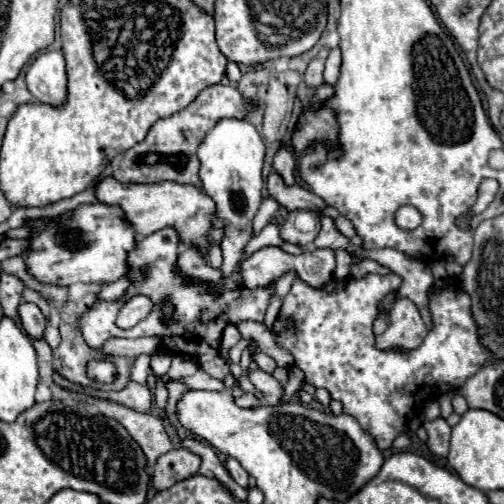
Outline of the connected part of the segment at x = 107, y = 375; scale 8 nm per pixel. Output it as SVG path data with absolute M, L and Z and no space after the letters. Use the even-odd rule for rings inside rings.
M106 359L88 363L88 375L102 381L102 383L110 383L114 379L114 373L116 373L114 365L110 361L106 361Z

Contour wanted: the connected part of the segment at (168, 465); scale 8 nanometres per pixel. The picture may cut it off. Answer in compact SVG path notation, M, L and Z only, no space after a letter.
M182 447L172 449L156 461L154 473L152 473L152 485L156 491L170 489L178 481L184 481L196 475L198 467L200 467L200 459L196 459L196 455L192 455L188 449L182 449Z

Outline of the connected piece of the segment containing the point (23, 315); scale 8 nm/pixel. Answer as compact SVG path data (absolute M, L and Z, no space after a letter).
M22 303L18 307L20 311L20 321L24 331L32 337L32 339L44 339L44 329L46 329L46 319L42 315L42 311L34 305L34 303Z

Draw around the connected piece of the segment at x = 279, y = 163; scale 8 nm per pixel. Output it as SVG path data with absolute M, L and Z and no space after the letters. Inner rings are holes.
M284 143L284 145L278 149L276 157L274 157L274 171L284 177L286 185L292 185L292 183L296 181L296 179L294 179L294 169L296 169L296 157L294 157L294 153L290 151L290 147Z

